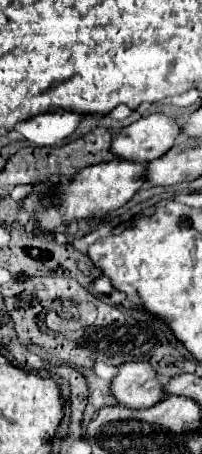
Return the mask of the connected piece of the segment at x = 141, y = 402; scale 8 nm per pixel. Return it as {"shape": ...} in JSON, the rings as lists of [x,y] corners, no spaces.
{"shape":[[[125,362],[111,380],[111,396],[125,408],[149,408],[163,400],[163,386],[147,362]]]}

